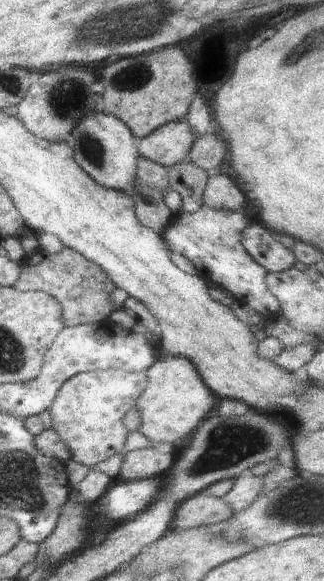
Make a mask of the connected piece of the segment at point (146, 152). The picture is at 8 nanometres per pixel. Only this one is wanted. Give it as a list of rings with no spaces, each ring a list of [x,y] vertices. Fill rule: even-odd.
[[[184,120],[167,122],[152,134],[136,141],[138,154],[159,166],[169,169],[183,163],[183,158],[191,151],[195,134]]]

